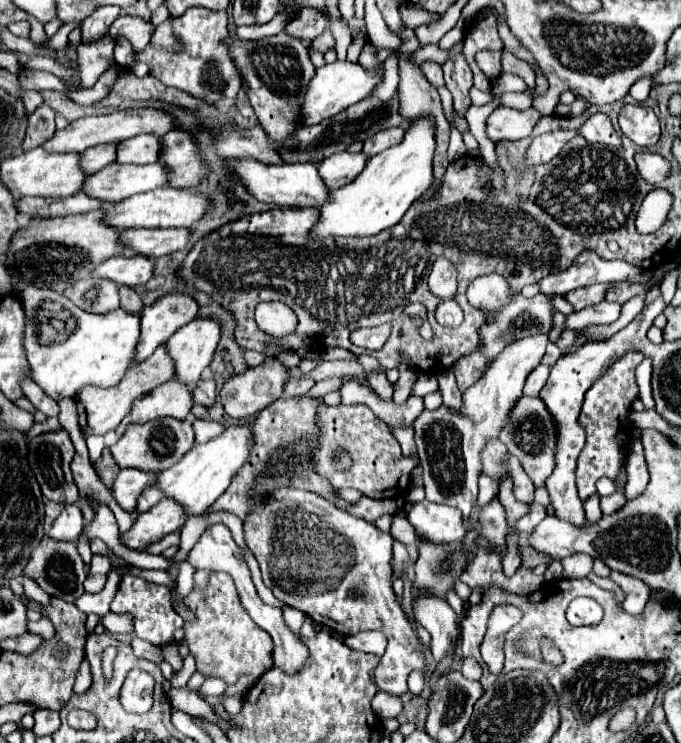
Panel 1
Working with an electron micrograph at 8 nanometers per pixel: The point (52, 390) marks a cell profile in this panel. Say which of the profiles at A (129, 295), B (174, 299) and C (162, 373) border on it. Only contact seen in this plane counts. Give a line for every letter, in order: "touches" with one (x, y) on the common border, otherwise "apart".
A: touches (129, 311)
B: touches (139, 337)
C: touches (106, 387)

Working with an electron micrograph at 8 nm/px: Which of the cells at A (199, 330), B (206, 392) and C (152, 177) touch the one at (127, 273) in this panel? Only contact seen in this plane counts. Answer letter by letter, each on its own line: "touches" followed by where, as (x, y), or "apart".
A: apart
B: apart
C: apart

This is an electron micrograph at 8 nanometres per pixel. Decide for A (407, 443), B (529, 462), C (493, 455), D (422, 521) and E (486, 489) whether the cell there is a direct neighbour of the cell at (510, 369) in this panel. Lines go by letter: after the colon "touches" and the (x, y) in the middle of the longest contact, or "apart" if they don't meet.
A: touches (414, 439)
B: touches (507, 414)
C: touches (481, 450)
D: touches (448, 505)
E: touches (478, 488)

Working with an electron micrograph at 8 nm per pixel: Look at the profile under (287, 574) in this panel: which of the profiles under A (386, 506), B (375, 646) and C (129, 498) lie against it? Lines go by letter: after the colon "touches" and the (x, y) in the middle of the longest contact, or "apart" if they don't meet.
A: touches (358, 517)
B: touches (373, 630)
C: apart

